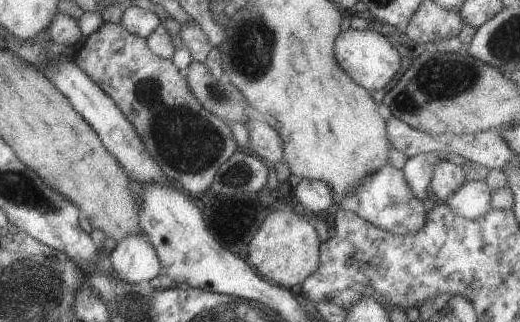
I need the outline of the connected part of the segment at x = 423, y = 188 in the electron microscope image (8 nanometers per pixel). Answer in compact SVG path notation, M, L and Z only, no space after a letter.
M420 154L420 156L408 158L404 162L404 166L400 168L410 194L420 202L424 202L426 198L432 200L432 194L430 194L432 166L438 160L440 160L440 154Z

